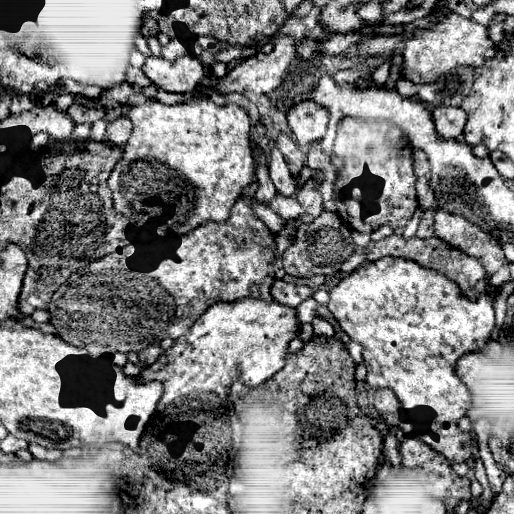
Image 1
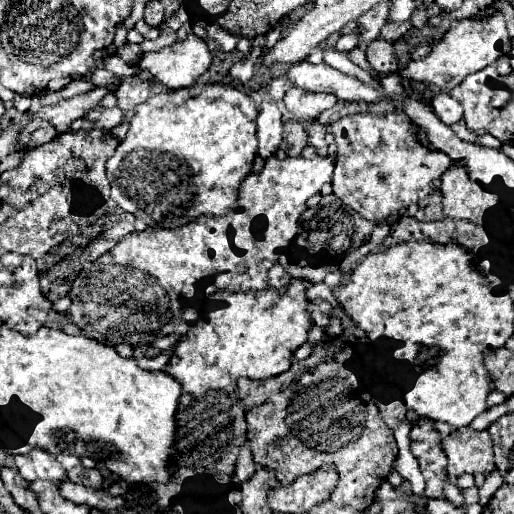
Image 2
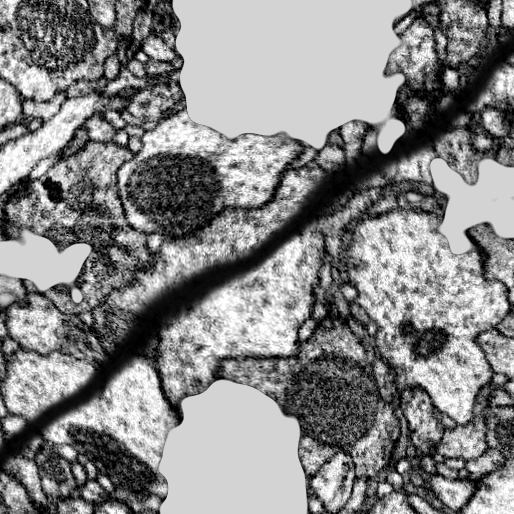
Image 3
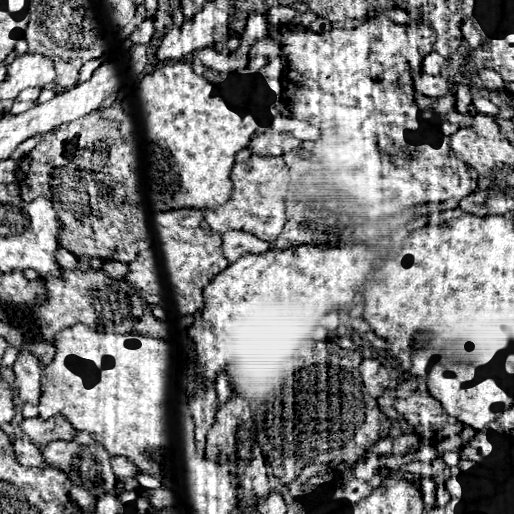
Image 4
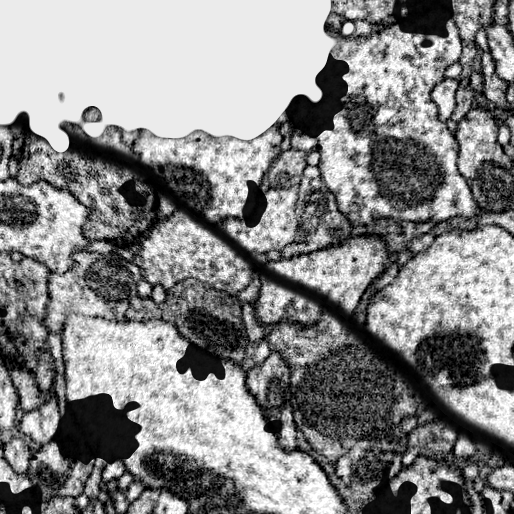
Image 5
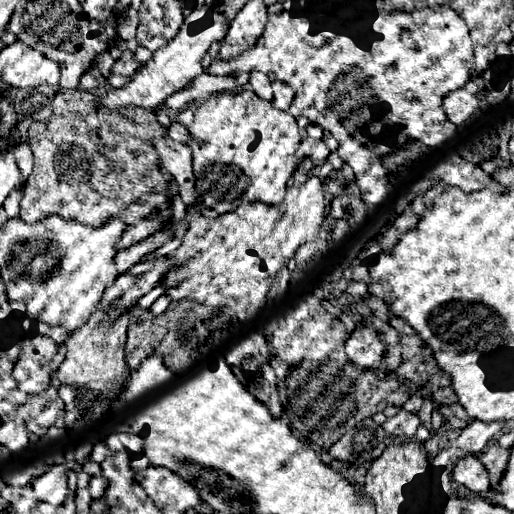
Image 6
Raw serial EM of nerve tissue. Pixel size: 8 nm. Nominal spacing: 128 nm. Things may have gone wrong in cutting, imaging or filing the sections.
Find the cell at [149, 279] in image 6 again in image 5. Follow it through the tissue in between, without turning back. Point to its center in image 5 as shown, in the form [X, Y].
[100, 286]

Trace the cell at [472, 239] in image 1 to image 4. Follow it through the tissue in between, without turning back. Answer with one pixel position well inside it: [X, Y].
[505, 185]

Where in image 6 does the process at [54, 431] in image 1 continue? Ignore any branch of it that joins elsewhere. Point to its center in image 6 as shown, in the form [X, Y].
[182, 400]

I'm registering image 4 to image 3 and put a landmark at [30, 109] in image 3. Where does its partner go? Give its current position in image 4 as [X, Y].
[50, 87]

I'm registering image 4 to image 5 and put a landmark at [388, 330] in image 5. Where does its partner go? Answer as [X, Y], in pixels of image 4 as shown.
[393, 314]

